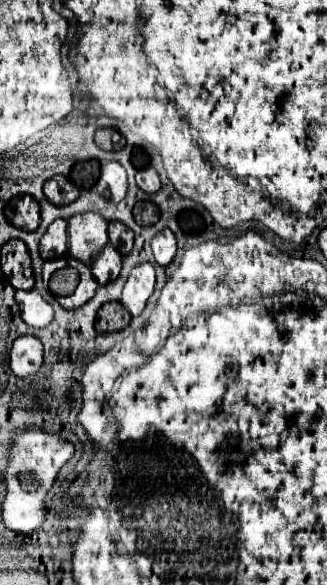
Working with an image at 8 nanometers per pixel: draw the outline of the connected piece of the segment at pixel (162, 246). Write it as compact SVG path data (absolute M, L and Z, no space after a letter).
M170 228L160 230L152 240L152 252L160 266L168 266L176 254L176 238Z

